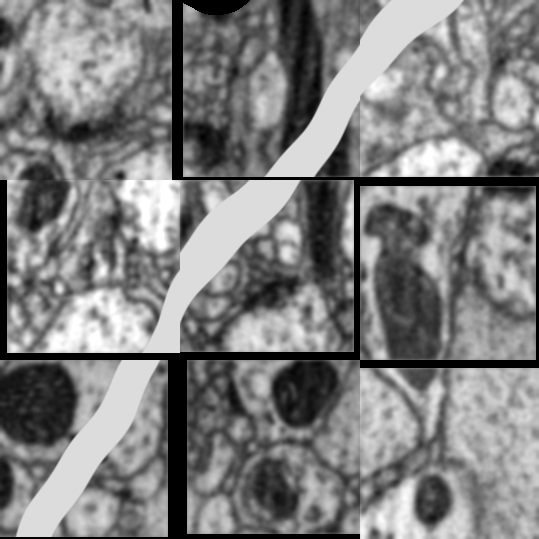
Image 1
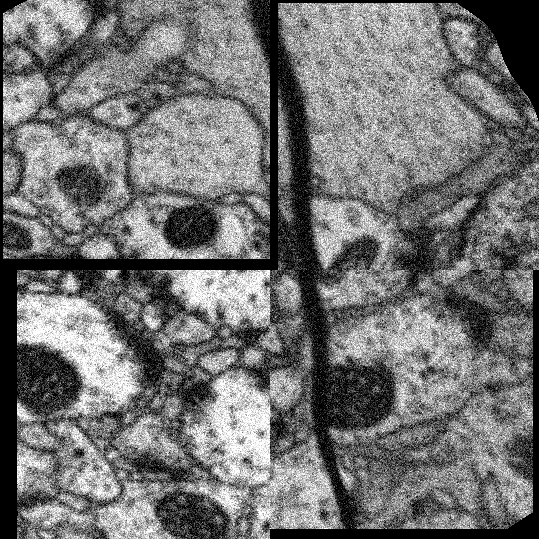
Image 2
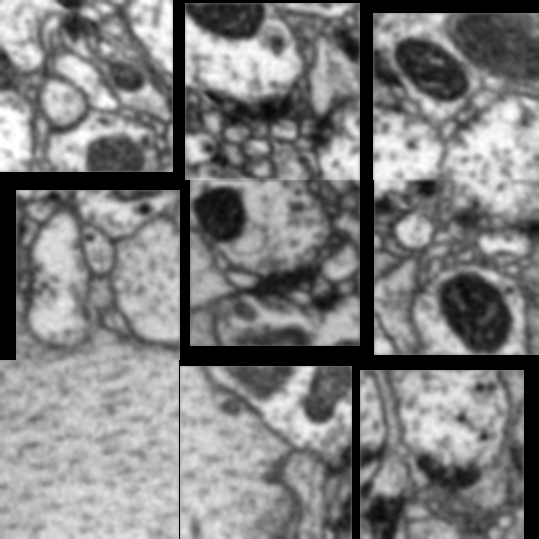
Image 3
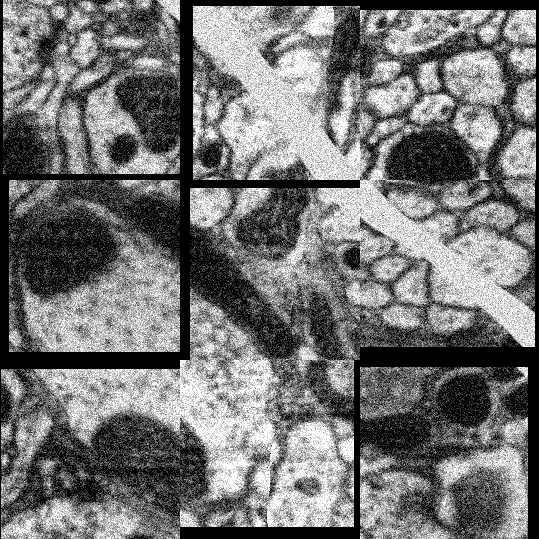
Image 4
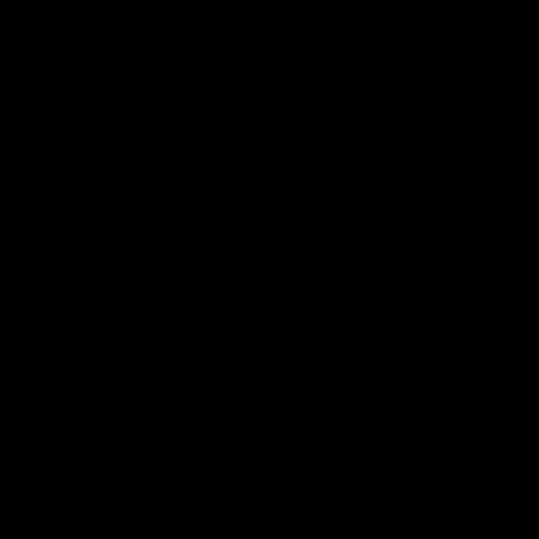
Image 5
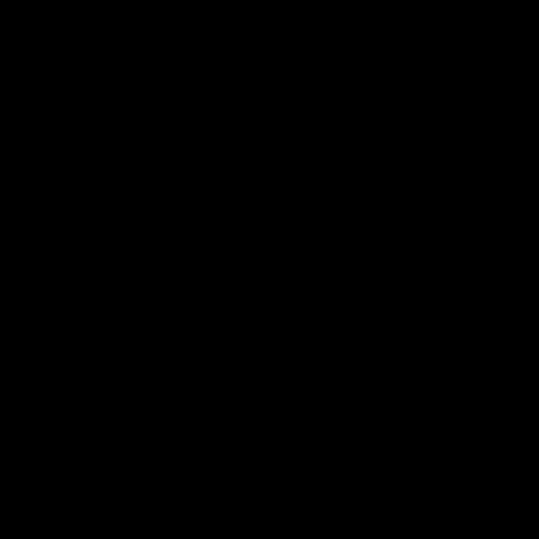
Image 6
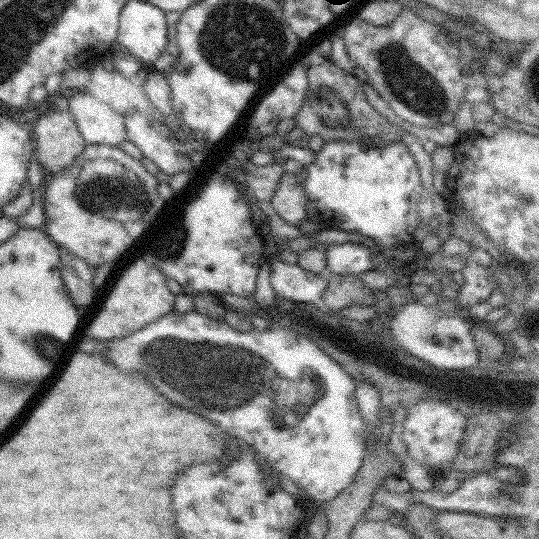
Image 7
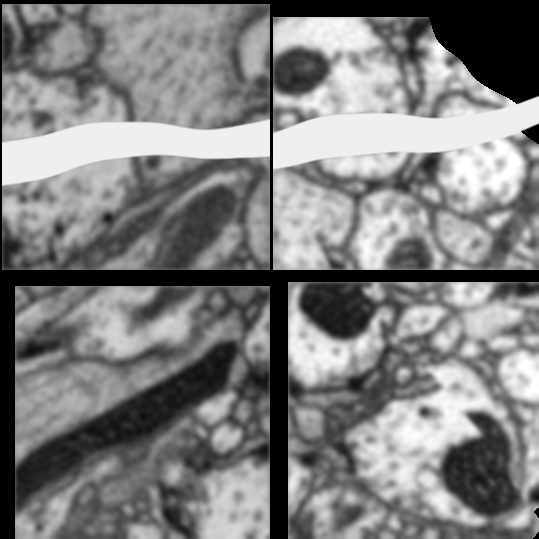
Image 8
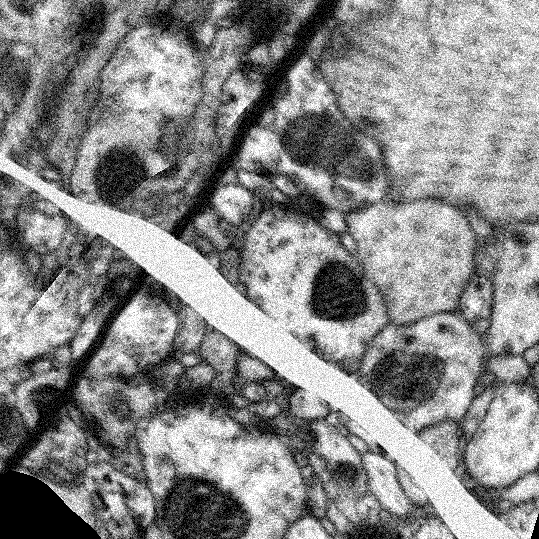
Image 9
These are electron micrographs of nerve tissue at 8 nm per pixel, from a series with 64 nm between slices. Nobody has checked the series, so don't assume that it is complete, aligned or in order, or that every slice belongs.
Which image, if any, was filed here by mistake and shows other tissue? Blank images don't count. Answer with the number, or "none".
4

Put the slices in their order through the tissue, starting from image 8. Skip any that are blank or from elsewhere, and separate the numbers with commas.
8, 1, 7, 9, 3, 2

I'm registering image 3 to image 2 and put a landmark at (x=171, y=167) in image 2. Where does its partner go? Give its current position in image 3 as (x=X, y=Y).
(x=167, y=251)

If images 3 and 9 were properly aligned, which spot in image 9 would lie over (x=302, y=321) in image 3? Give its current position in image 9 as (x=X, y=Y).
(x=287, y=162)

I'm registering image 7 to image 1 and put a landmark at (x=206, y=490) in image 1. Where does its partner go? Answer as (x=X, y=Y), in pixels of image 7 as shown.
(x=135, y=129)

